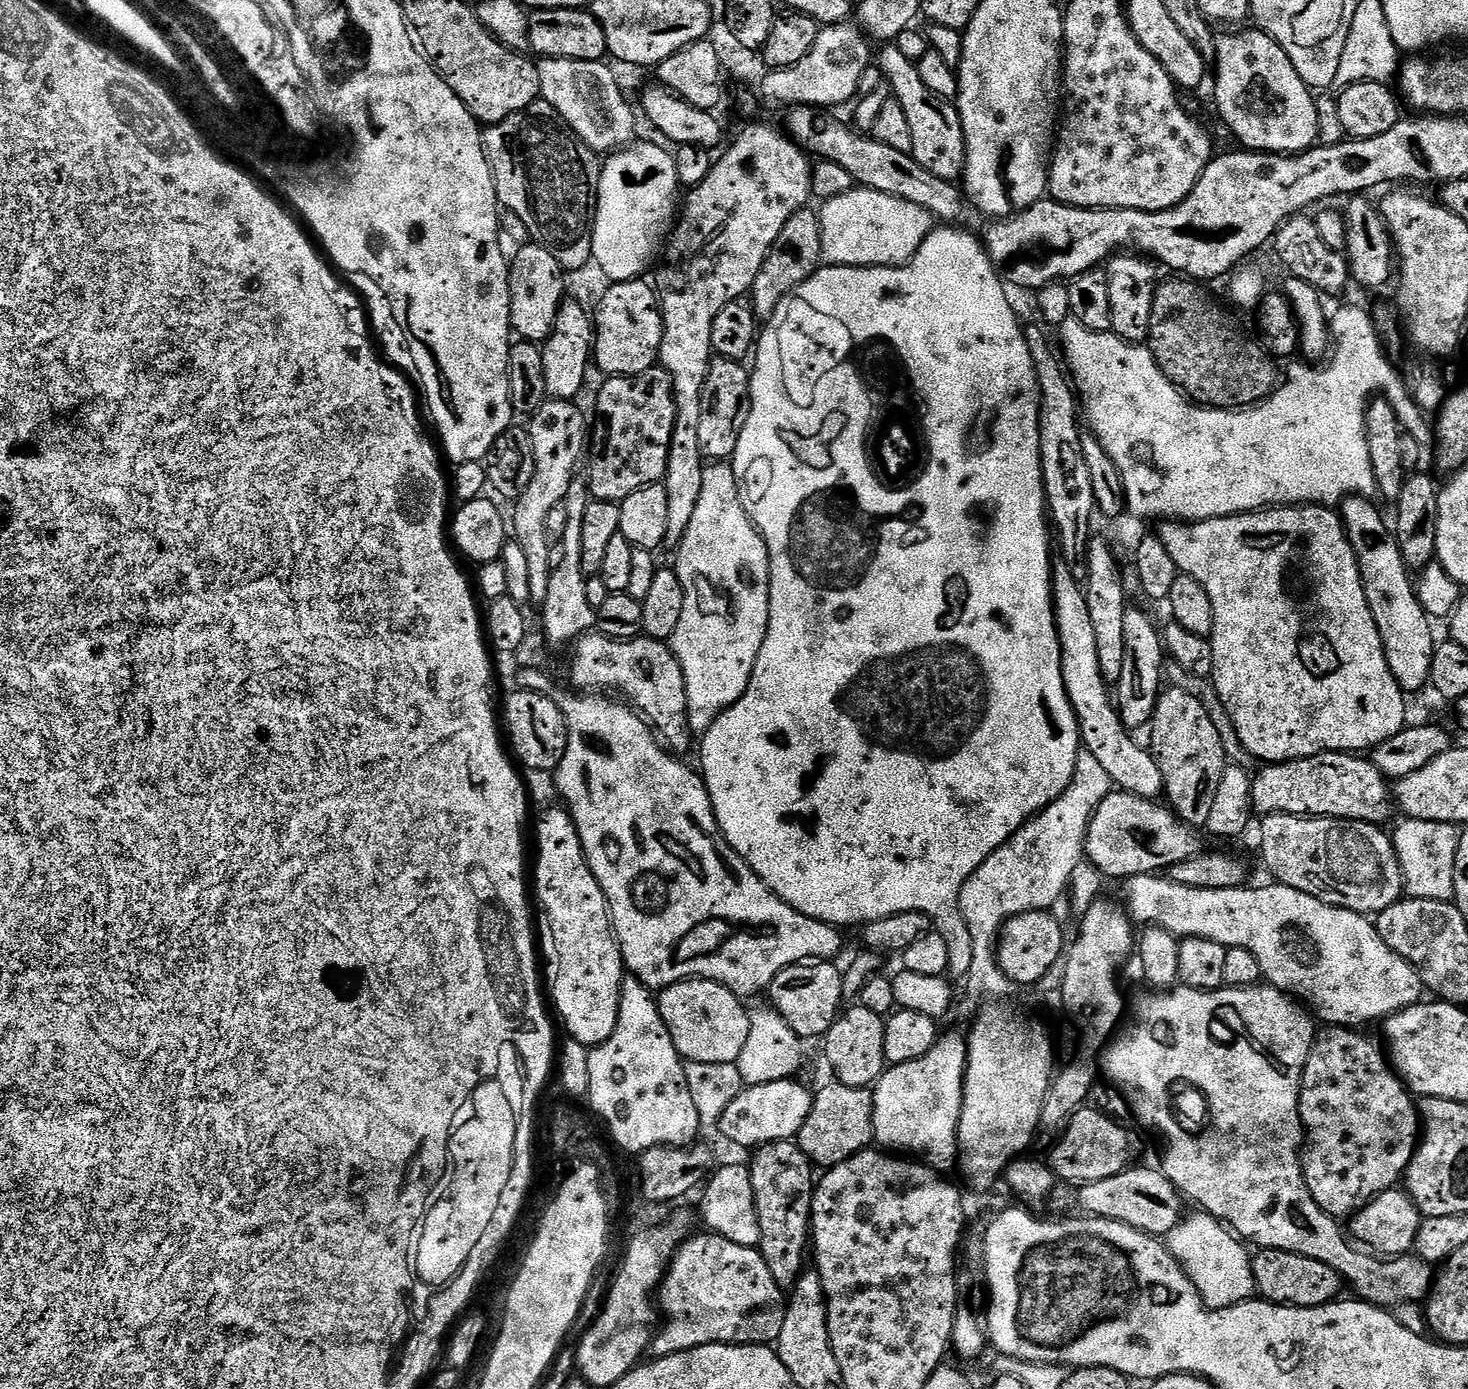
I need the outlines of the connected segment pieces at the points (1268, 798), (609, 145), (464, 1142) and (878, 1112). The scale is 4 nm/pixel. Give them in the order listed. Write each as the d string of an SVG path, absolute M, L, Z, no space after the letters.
M1323 752L1307 756L1304 760L1284 760L1280 764L1261 767L1252 776L1252 810L1261 817L1307 816L1326 820L1357 820L1363 824L1384 826L1394 813L1394 792L1388 777L1380 773L1371 759L1351 752Z
M544 58L536 64L540 79L540 95L597 154L611 154L633 143L636 116L616 81L616 76L598 60Z
M494 1083L479 1084L472 1092L471 1108L472 1113L468 1117L465 1115L452 1130L448 1147L450 1167L442 1190L442 1198L434 1202L434 1206L430 1206L430 1214L423 1216L424 1233L422 1242L418 1245L418 1270L420 1276L424 1276L424 1280L432 1280L437 1290L451 1283L463 1270L464 1264L469 1263L470 1258L475 1257L478 1242L481 1241L486 1226L494 1219L494 1210L501 1201L502 1190L510 1180L511 1168L514 1166L517 1110L502 1090L502 1086Z
M963 1031L943 1033L932 1049L914 1062L891 1065L872 1092L875 1143L884 1150L923 1158L937 1170L953 1167L958 1156L956 1131L960 1128L967 1065L968 1041Z

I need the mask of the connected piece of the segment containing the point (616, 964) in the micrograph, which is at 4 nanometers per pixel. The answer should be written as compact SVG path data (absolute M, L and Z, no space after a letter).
M563 807L560 808L542 813L536 824L534 896L540 899L548 915L548 928L556 947L556 981L552 984L556 1012L573 1041L595 1046L614 1034L620 985L624 983L626 969L620 943L612 930L608 900L586 862L576 823Z

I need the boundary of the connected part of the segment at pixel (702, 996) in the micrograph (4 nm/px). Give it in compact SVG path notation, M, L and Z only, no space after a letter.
M689 978L659 993L660 1013L685 1061L735 1064L750 1034L749 1009L735 992L716 980Z

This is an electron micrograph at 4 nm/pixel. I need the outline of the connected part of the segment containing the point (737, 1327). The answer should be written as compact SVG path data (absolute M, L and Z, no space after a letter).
M715 1234L703 1235L693 1235L677 1248L660 1281L658 1308L663 1313L662 1327L652 1342L653 1357L707 1344L772 1346L782 1334L786 1296L774 1282L759 1247L747 1248Z

